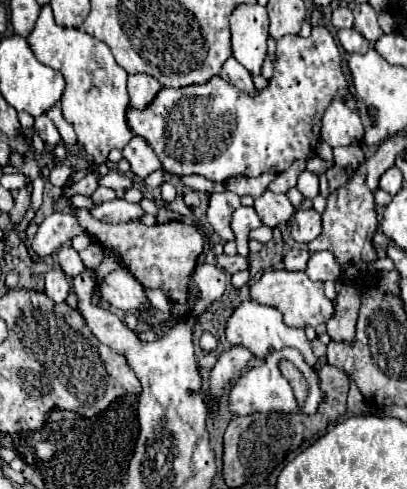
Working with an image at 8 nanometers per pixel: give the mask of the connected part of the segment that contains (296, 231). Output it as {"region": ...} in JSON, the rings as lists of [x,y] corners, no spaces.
{"region":[[[313,208],[309,210],[297,210],[295,220],[291,224],[291,236],[297,242],[311,242],[321,234],[321,214]]]}

